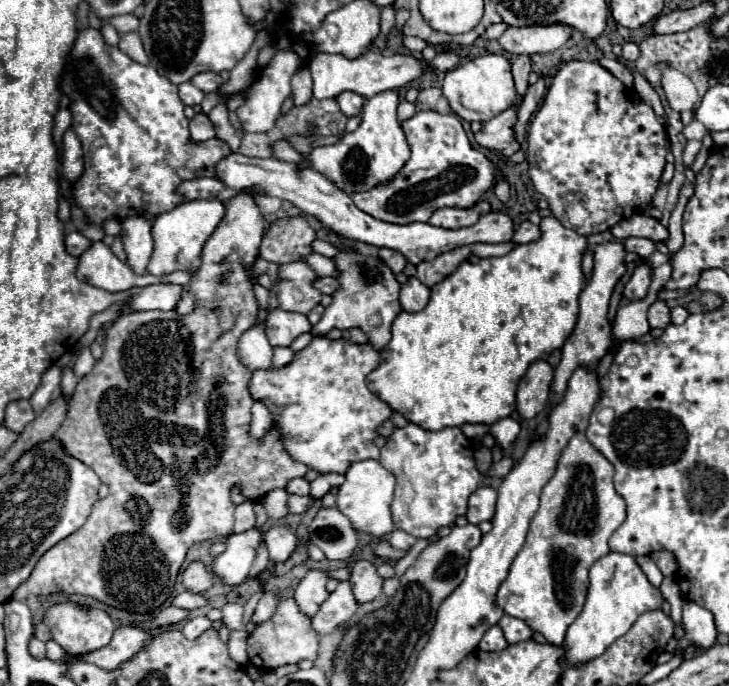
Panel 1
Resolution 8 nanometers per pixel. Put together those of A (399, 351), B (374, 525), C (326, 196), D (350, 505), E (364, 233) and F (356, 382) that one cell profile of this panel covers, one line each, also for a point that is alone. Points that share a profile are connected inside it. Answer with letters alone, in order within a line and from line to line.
A
B D
C E
F

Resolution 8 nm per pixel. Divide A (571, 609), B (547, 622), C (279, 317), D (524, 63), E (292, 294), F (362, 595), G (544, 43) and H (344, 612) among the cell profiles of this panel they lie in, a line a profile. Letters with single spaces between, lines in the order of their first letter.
A B
C
D
E
F
G
H

